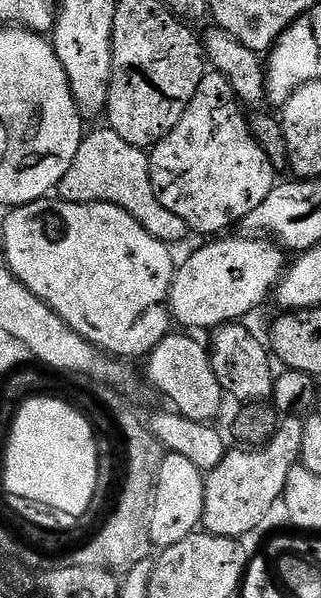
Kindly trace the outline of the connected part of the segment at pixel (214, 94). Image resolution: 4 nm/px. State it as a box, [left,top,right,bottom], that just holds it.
[149,70,278,238]

